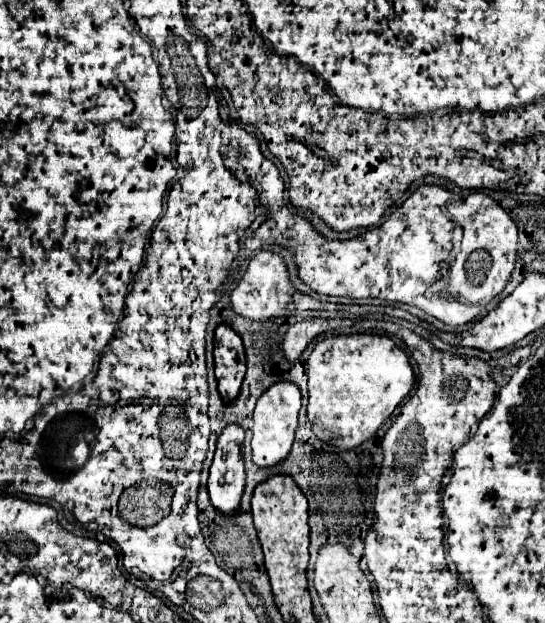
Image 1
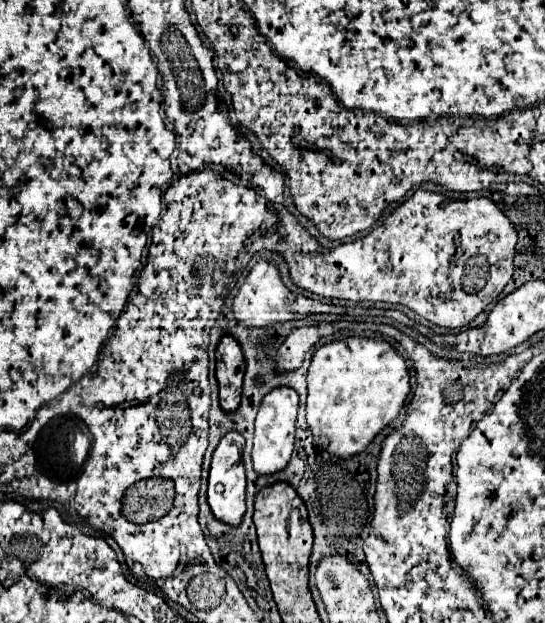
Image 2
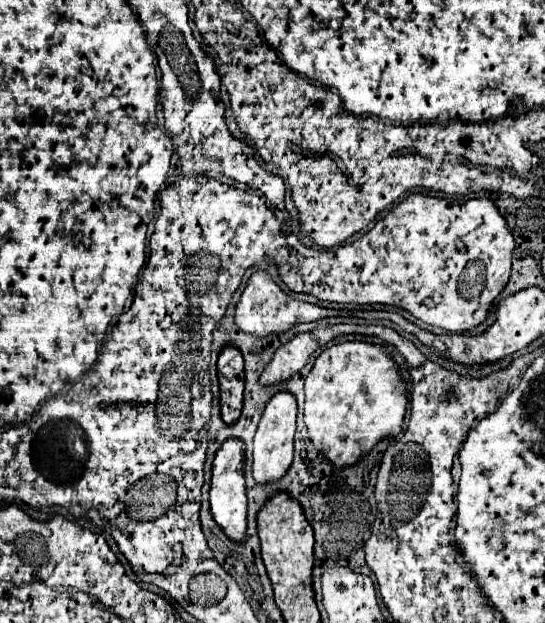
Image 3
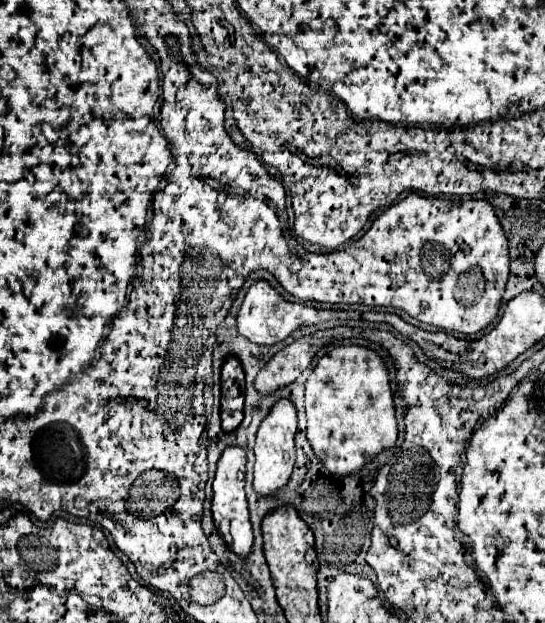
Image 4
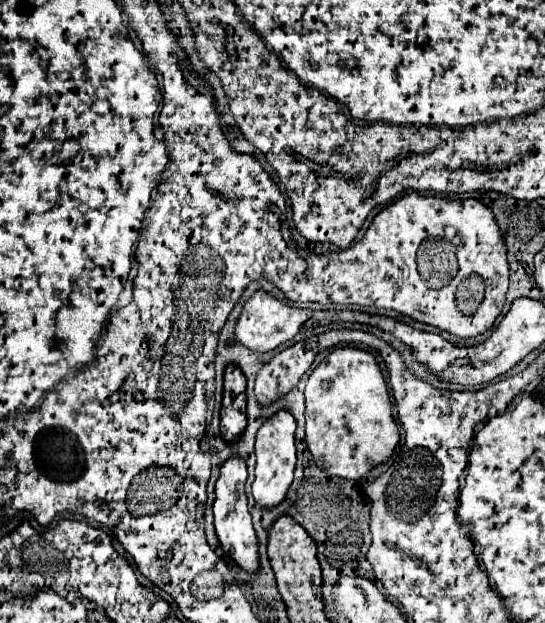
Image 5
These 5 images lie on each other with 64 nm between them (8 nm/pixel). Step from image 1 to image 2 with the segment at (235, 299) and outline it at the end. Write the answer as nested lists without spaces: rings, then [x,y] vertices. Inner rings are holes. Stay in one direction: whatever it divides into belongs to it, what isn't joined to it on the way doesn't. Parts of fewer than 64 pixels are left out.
[[[258,260],[254,264],[254,268],[250,270],[250,274],[246,276],[244,284],[240,286],[240,292],[234,298],[232,304],[234,316],[236,320],[244,322],[246,326],[270,326],[272,322],[284,322],[284,320],[296,320],[296,318],[304,318],[306,314],[318,314],[318,312],[338,312],[336,306],[312,300],[312,298],[304,298],[298,294],[292,294],[280,276],[280,270],[274,262],[268,260]]]

